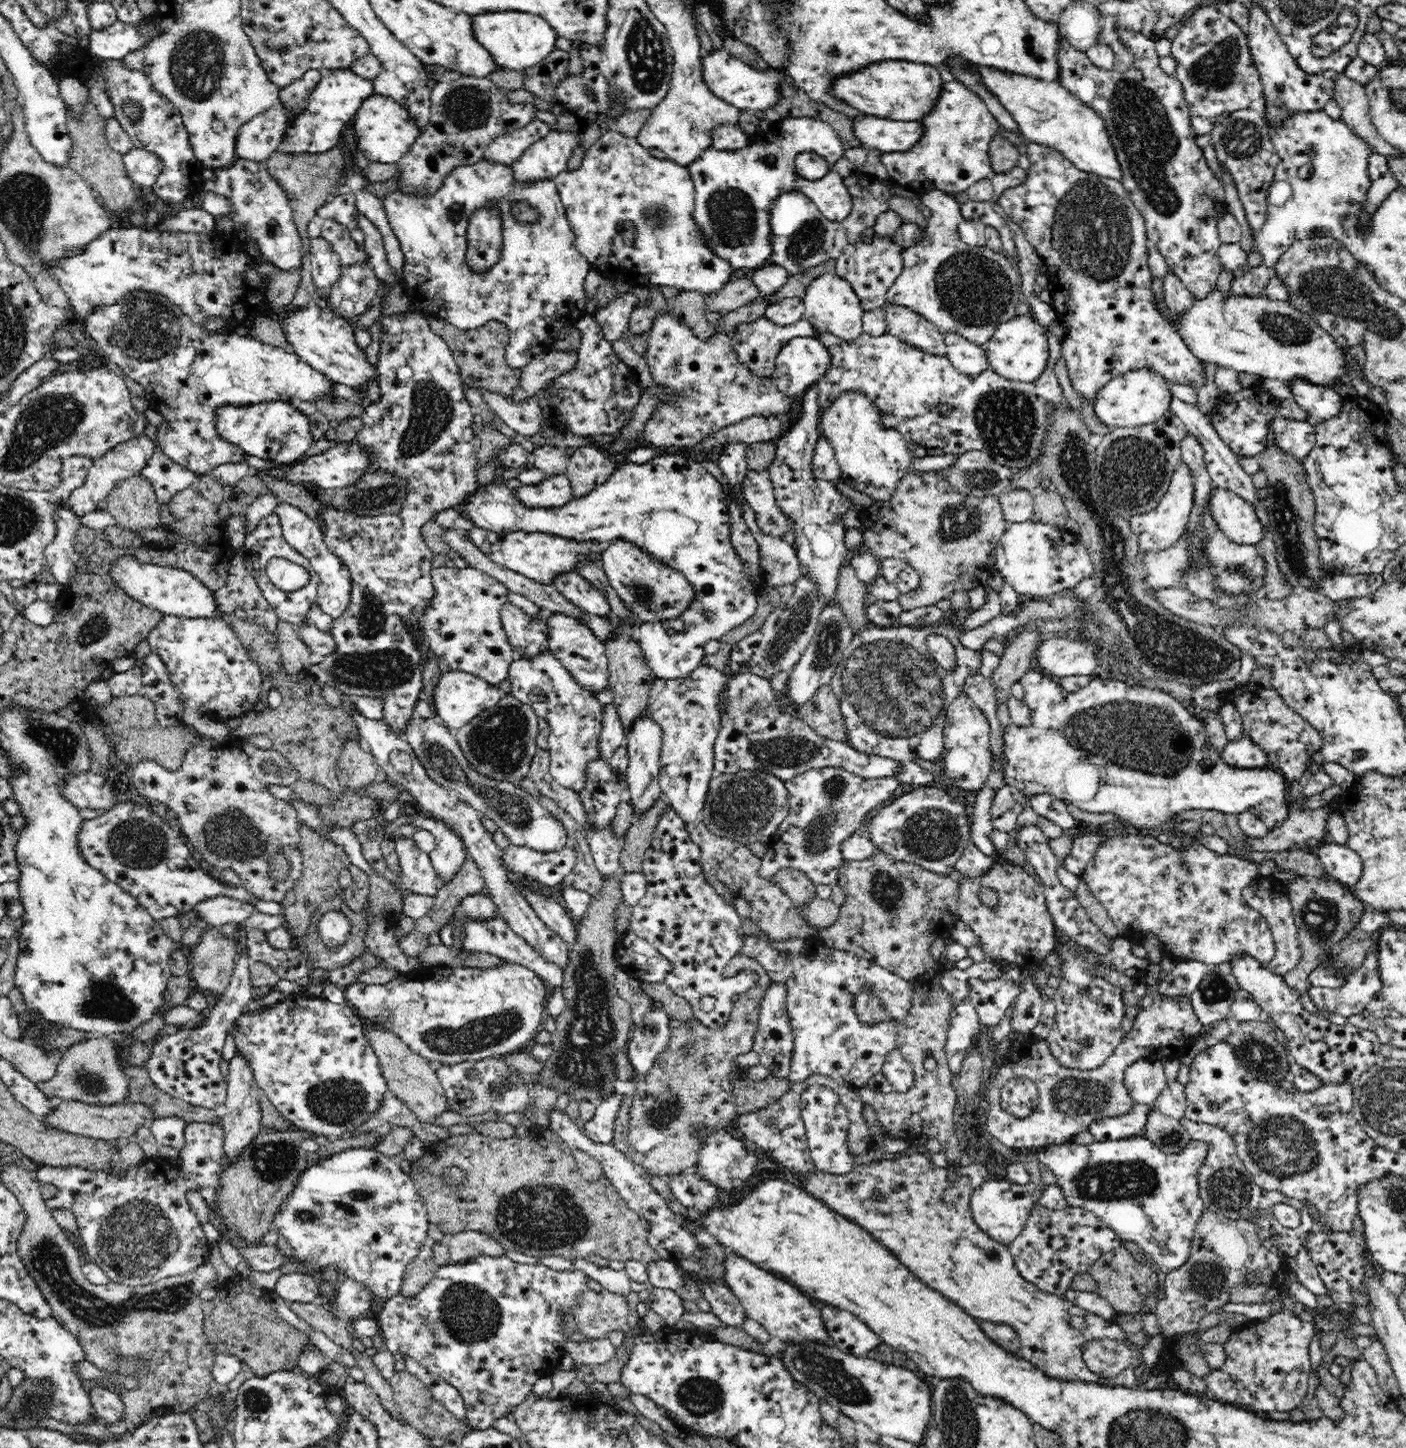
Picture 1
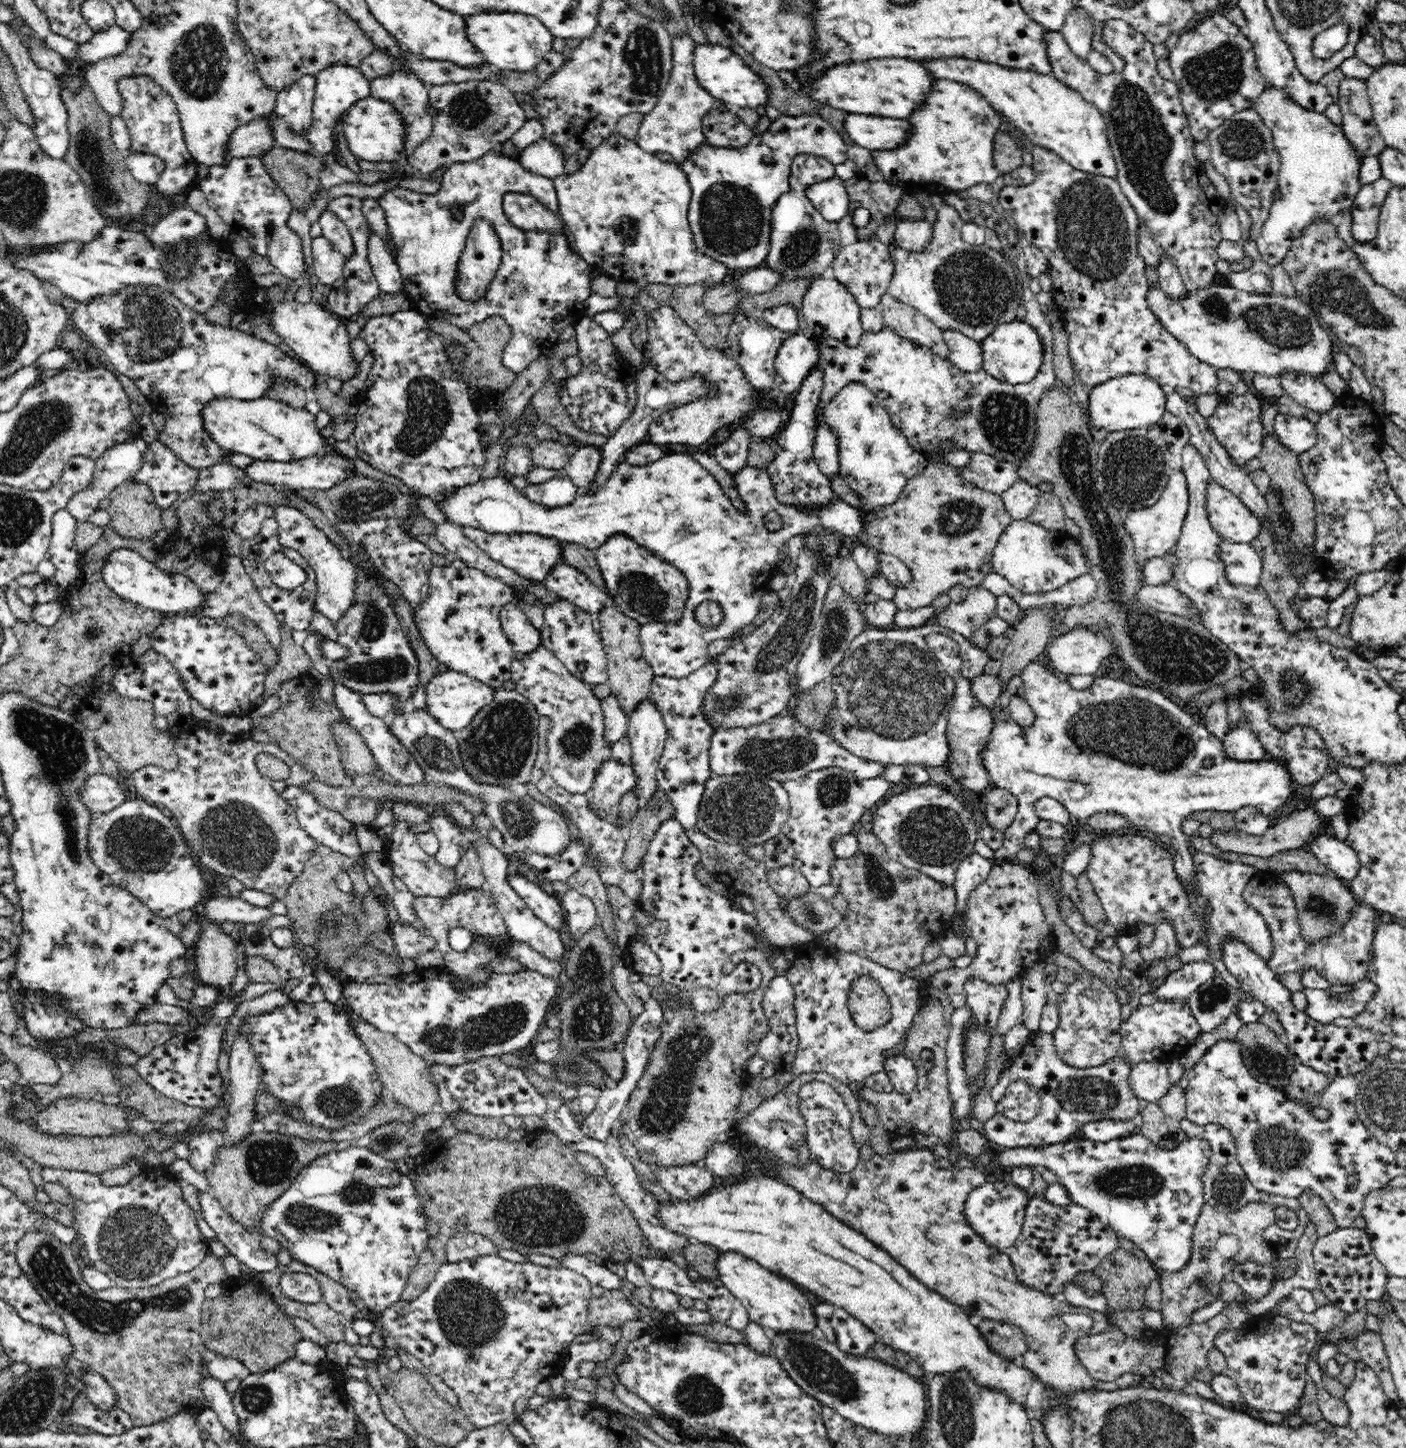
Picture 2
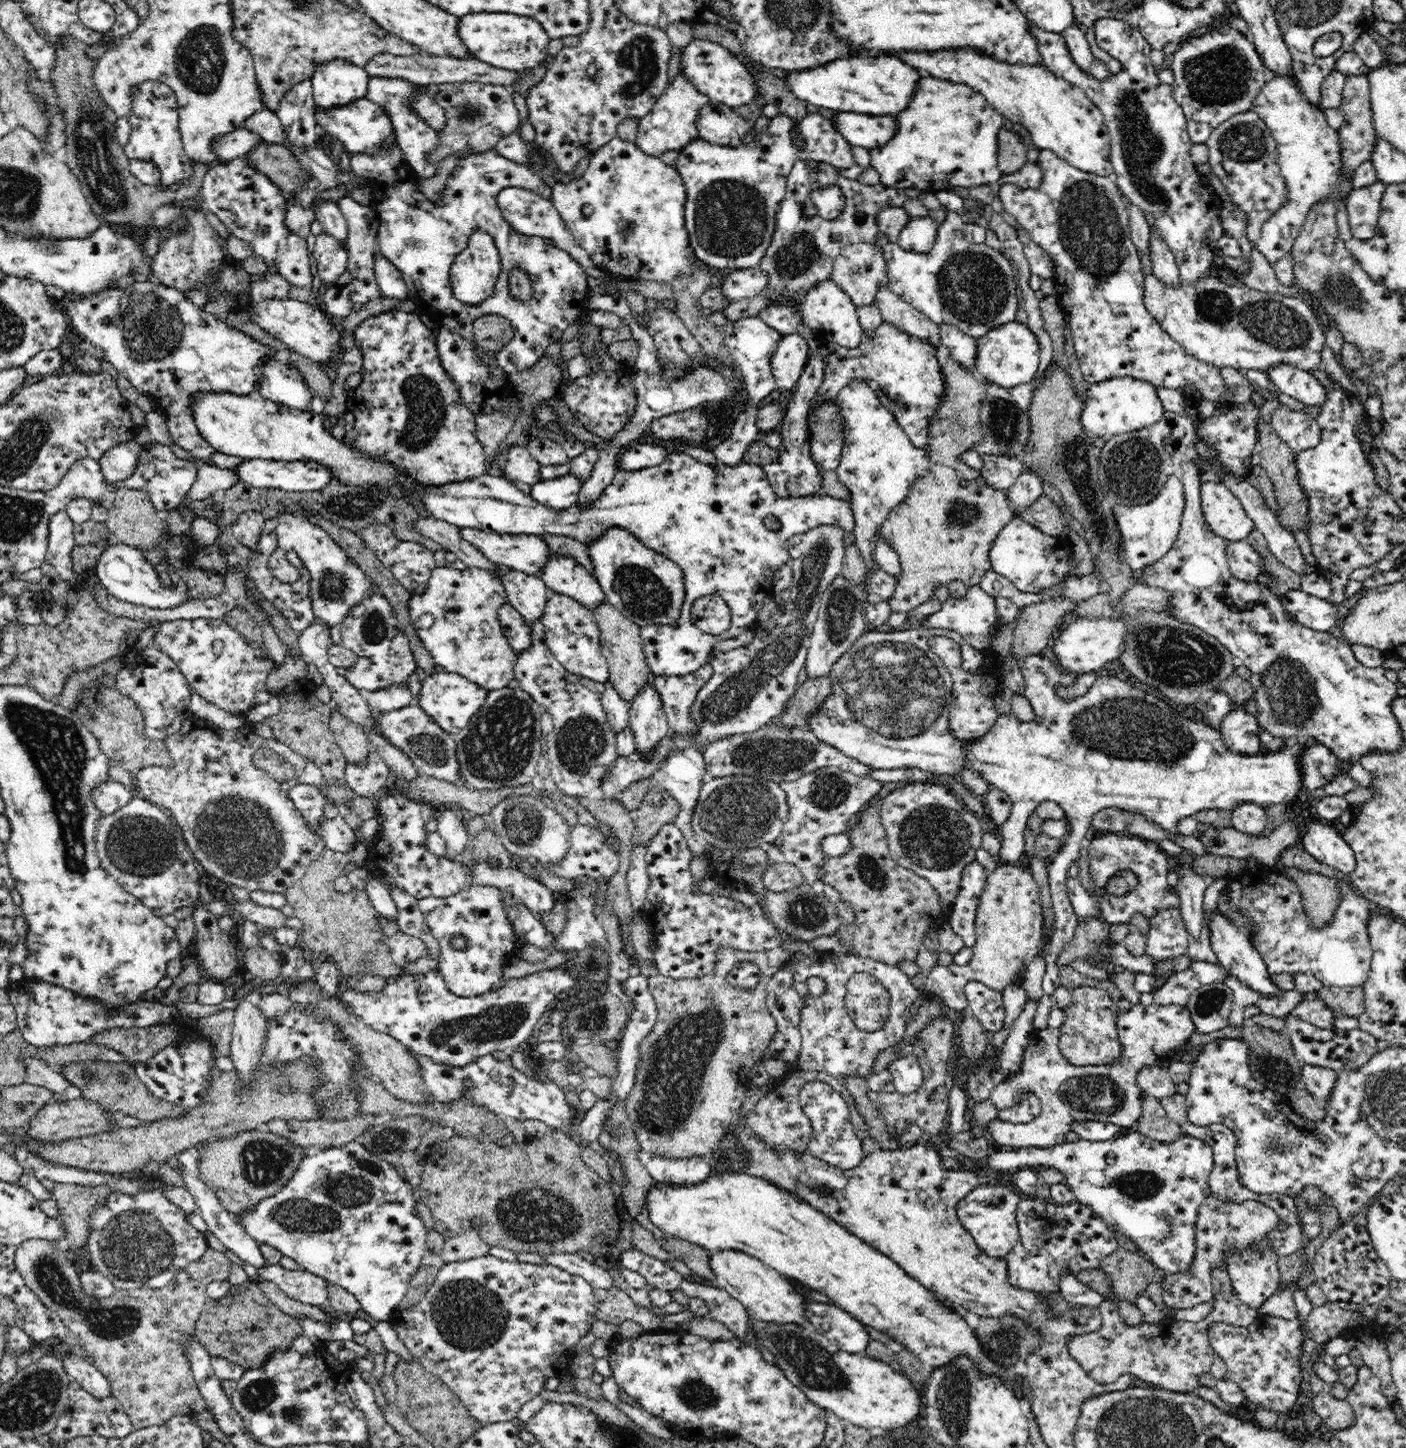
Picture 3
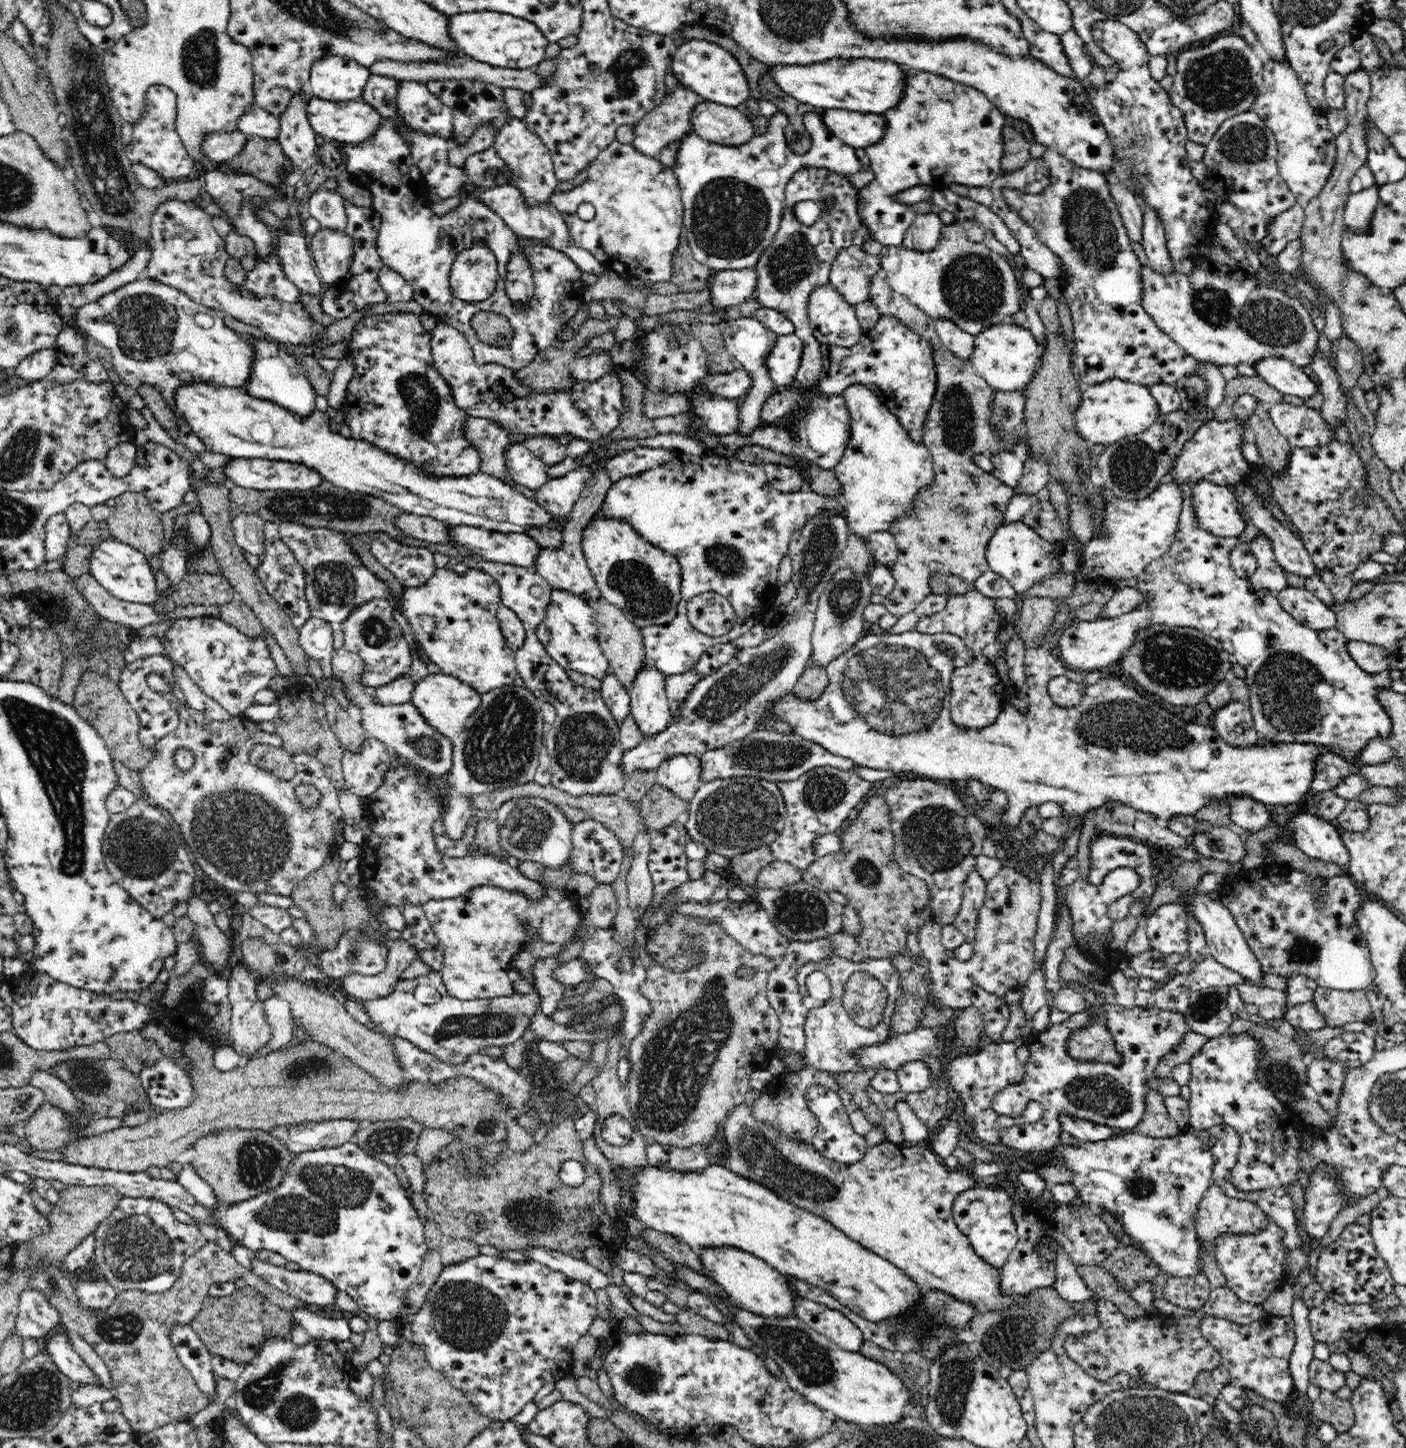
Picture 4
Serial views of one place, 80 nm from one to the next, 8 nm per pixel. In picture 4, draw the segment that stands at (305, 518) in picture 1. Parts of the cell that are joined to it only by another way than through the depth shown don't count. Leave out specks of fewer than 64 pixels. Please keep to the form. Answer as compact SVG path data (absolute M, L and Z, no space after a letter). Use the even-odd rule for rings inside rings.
M286 520L278 524L280 538L292 551L298 564L305 572L305 595L310 606L312 617L326 622L347 621L348 616L360 605L368 603L376 597L384 597L392 606L395 600L388 591L388 583L376 578L358 560L356 553L352 551L348 532L335 531L327 528L308 527L304 524L296 524Z

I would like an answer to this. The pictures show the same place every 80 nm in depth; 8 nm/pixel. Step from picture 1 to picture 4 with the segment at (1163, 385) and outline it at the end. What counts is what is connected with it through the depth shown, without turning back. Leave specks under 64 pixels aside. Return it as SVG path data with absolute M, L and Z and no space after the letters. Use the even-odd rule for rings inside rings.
M1108 380L1083 387L1082 402L1075 414L1075 425L1079 435L1092 442L1108 446L1125 437L1132 437L1148 430L1160 416L1158 402L1151 395L1150 388L1128 380Z

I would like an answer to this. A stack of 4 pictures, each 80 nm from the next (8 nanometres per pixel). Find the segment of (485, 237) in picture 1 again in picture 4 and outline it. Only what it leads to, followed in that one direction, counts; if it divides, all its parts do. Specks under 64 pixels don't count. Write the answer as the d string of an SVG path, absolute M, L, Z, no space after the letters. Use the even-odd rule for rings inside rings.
M474 240L470 248L458 254L449 275L454 297L469 303L490 298L498 280L498 261L483 240Z

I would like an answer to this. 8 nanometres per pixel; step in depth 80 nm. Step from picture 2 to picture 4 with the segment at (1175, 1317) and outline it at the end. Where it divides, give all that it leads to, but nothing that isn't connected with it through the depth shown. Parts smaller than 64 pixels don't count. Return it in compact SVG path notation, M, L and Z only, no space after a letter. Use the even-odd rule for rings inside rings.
M1212 1182L1198 1205L1196 1231L1198 1238L1205 1240L1207 1246L1213 1246L1214 1252L1215 1239L1218 1238L1218 1236L1222 1236L1222 1234L1256 1234L1258 1230L1266 1228L1266 1224L1270 1221L1271 1220L1268 1219L1268 1216L1262 1212L1261 1208L1258 1208L1248 1200L1243 1202L1237 1198L1228 1197L1220 1186ZM1200 1272L1194 1278L1168 1278L1163 1298L1180 1308L1199 1309L1210 1294L1210 1282Z

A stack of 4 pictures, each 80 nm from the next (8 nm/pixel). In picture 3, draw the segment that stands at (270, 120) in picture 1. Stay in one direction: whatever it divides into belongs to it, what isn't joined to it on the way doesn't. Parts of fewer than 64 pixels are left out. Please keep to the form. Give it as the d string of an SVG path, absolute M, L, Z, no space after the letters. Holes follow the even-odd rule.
M240 127L223 136L222 139L217 139L213 148L217 152L217 158L223 163L238 158L246 158L260 142L264 142L260 135L250 133L248 129Z

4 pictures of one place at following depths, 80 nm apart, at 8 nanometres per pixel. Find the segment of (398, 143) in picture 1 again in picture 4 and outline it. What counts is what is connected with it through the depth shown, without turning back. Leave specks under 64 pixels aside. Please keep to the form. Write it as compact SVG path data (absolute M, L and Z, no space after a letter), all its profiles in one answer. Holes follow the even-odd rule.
M310 94L306 112L308 121L316 135L338 145L348 143L350 147L355 147L356 144L364 143L366 140L370 140L372 136L376 136L384 122L383 116L371 104L361 99L337 103Z

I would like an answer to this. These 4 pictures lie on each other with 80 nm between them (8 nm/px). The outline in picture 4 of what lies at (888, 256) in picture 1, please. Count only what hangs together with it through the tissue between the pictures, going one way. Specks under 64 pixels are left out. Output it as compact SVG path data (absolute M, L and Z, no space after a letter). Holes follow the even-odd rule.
M860 246L844 248L832 264L829 282L848 304L859 305L871 295L872 276L882 273L880 256L868 254Z

